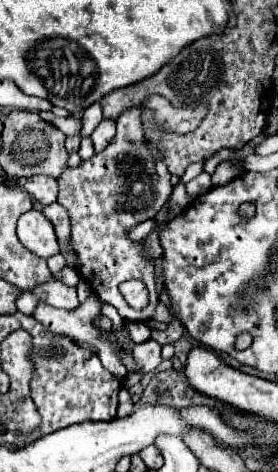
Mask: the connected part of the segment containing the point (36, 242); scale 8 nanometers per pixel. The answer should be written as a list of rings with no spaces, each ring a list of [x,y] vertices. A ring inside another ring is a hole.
[[[36,209],[26,211],[18,219],[18,239],[32,253],[48,259],[60,251],[54,225]]]

